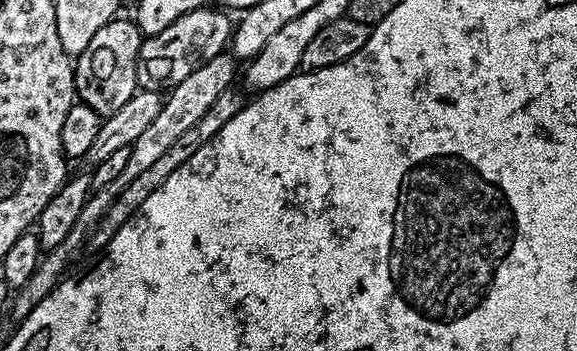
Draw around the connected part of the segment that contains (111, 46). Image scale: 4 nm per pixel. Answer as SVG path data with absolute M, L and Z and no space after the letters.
M116 17L105 28L101 28L89 40L89 48L74 59L75 93L78 101L87 105L93 112L106 116L117 112L135 94L137 80L137 60L144 35L134 21Z

